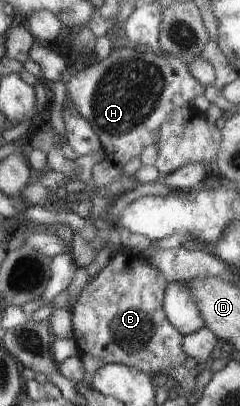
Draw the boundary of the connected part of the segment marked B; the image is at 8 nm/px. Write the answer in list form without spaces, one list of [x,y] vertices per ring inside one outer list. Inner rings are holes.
[[[123,249],[119,252],[113,251],[107,265],[97,272],[97,276],[88,279],[84,284],[79,295],[73,300],[75,306],[70,312],[71,334],[77,349],[76,355],[83,366],[82,381],[89,388],[89,377],[105,364],[124,364],[147,374],[157,374],[163,368],[175,368],[183,364],[186,354],[181,350],[182,334],[167,322],[161,308],[167,284],[165,276],[161,276],[159,270],[147,264],[135,250],[125,252]]]

